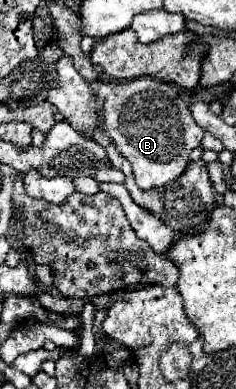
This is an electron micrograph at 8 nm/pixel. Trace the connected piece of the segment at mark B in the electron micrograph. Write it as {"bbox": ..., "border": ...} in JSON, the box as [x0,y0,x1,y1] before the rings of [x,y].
{"bbox":[47,55,205,189],"border":[[[67,55],[57,61],[57,79],[59,83],[49,89],[47,101],[87,137],[93,135],[95,123],[103,117],[103,129],[111,135],[117,151],[131,161],[133,175],[141,189],[177,181],[189,163],[189,153],[201,145],[205,131],[195,123],[189,105],[179,97],[177,87],[171,83],[153,77],[141,77],[127,83],[87,83]]]}

